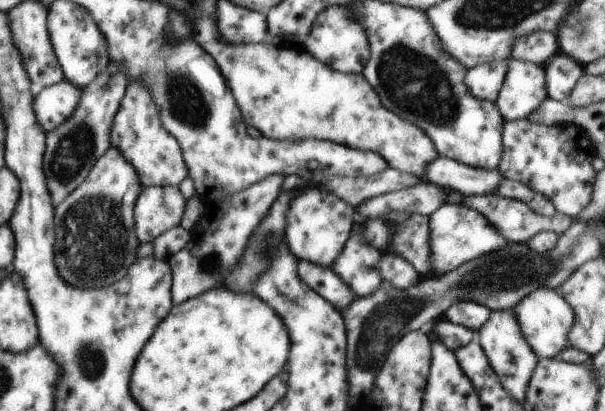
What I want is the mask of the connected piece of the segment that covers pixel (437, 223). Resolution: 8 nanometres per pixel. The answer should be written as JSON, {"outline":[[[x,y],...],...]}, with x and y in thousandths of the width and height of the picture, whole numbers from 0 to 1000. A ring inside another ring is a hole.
{"outline":[[[736,496],[721,509],[709,530],[709,601],[712,601],[712,655],[716,667],[732,667],[755,655],[767,637],[788,630],[815,611],[825,611],[838,596],[835,577],[785,509],[775,509],[765,496]]]}

